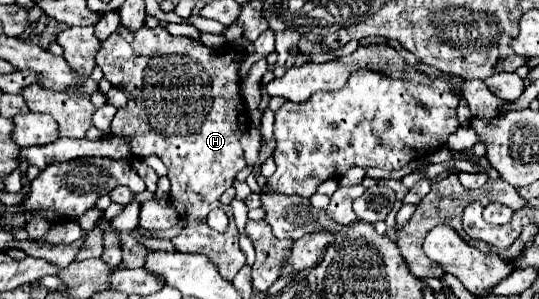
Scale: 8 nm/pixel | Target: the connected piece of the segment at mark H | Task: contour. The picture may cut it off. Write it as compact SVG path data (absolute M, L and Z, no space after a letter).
M120 26L106 42L102 42L102 50L96 58L96 64L102 68L104 78L118 86L126 96L130 96L130 102L126 108L120 108L110 124L112 134L130 138L132 152L138 158L144 156L158 156L168 166L168 180L170 180L170 204L178 210L180 224L184 226L180 236L172 240L178 252L190 252L190 254L204 254L214 266L218 266L220 274L226 280L232 280L236 272L246 264L246 256L240 250L238 244L238 228L234 224L234 218L230 216L230 230L224 234L212 230L208 224L204 226L204 214L212 208L224 208L220 204L220 196L224 190L232 186L234 176L246 166L244 152L240 146L240 136L248 130L248 110L242 104L240 98L240 64L242 58L238 52L226 52L216 54L214 50L236 50L234 46L220 46L220 48L208 48L198 40L186 38L186 36L172 36L166 28L142 28L138 32L124 30Z

